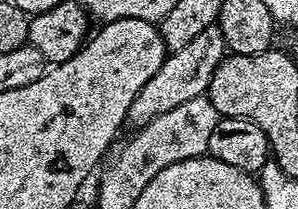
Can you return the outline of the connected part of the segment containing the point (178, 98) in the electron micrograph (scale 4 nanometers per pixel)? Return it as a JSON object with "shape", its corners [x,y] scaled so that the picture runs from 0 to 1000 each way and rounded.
{"shape":[[[732,110],[705,115],[648,201],[624,220],[607,220],[607,239],[577,249],[540,306],[540,335],[487,392],[446,478],[446,507],[433,507],[426,593],[443,617],[463,622],[487,608],[513,565],[540,565],[540,545],[567,545],[567,526],[594,526],[617,488],[648,488],[648,469],[695,455],[701,392],[715,392],[715,354],[728,340],[728,316],[742,316],[752,268],[765,263],[768,234],[755,182],[742,163]]]}

